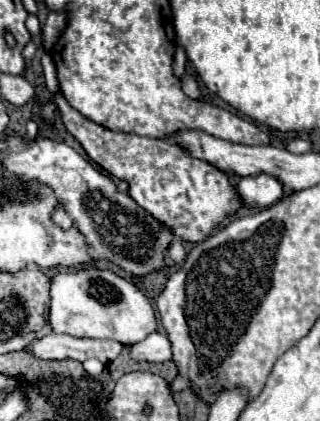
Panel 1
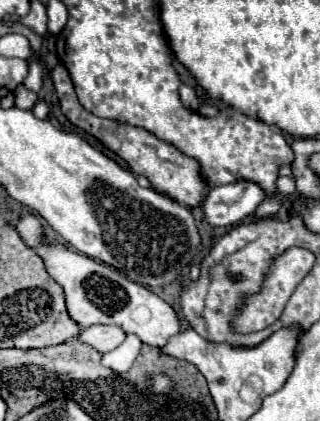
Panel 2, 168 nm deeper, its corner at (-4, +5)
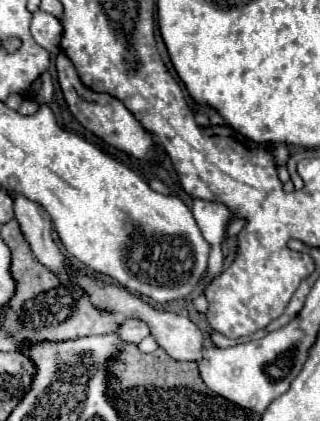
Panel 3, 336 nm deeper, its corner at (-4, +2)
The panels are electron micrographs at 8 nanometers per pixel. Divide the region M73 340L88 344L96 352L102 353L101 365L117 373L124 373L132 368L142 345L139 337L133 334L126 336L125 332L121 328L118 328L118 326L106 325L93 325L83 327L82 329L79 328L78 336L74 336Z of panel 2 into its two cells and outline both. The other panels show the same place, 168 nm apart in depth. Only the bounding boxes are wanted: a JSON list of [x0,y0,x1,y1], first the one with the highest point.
[[73,325,127,353],[101,334,142,373]]

